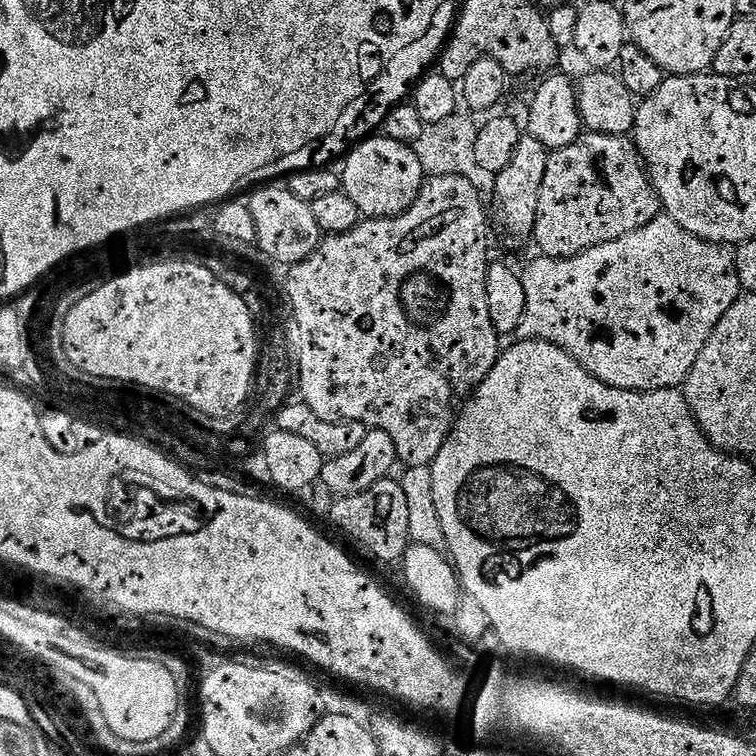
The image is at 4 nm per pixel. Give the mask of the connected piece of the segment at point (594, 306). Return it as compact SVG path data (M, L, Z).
M661 214L656 219L650 221L646 226L642 226L638 230L634 230L630 234L626 234L622 238L614 238L610 242L602 242L598 246L586 249L585 252L580 252L576 256L546 256L543 254L537 255L537 260L529 266L528 269L523 269L522 275L524 277L524 285L526 286L526 314L522 314L522 322L518 326L518 330L514 336L517 341L522 340L545 340L551 344L556 344L562 350L566 350L575 360L582 365L586 371L590 373L594 378L598 378L604 384L609 384L615 388L621 388L622 390L634 390L635 392L649 392L650 390L662 390L663 388L675 388L679 389L683 385L684 379L690 374L690 370L694 366L694 362L698 360L698 354L702 352L702 346L706 346L706 342L710 338L710 334L714 330L714 326L718 326L718 322L726 314L726 310L730 310L730 306L734 304L736 299L742 295L742 289L740 287L740 279L736 273L736 257L727 247L719 244L712 244L708 240L698 238L694 234L690 234L686 230L682 230L682 226L678 226L678 222L674 222L666 214Z

